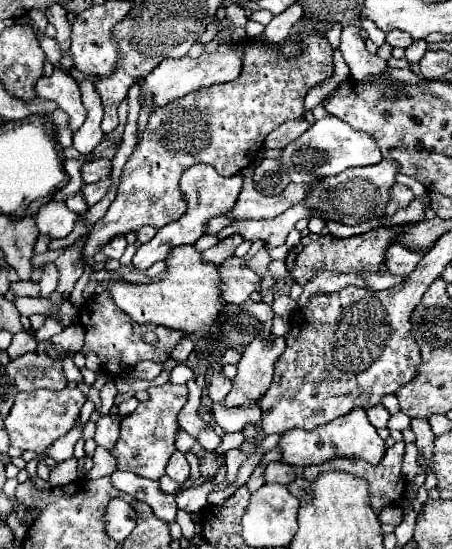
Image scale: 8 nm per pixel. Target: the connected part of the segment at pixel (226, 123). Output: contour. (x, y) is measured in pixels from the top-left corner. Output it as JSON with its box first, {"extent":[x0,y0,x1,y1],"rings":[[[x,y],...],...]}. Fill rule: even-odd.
{"extent":[82,39,332,259],"rings":[[[304,39],[304,55],[300,59],[280,59],[276,53],[252,45],[246,47],[244,71],[236,81],[192,91],[184,99],[166,105],[164,113],[156,111],[148,129],[138,133],[138,145],[122,169],[116,201],[86,239],[82,249],[84,259],[94,257],[114,235],[130,233],[144,225],[160,229],[178,221],[186,211],[178,181],[188,167],[210,163],[224,177],[240,173],[254,163],[272,129],[304,115],[306,93],[330,79],[332,73],[332,47],[328,39]]]}

